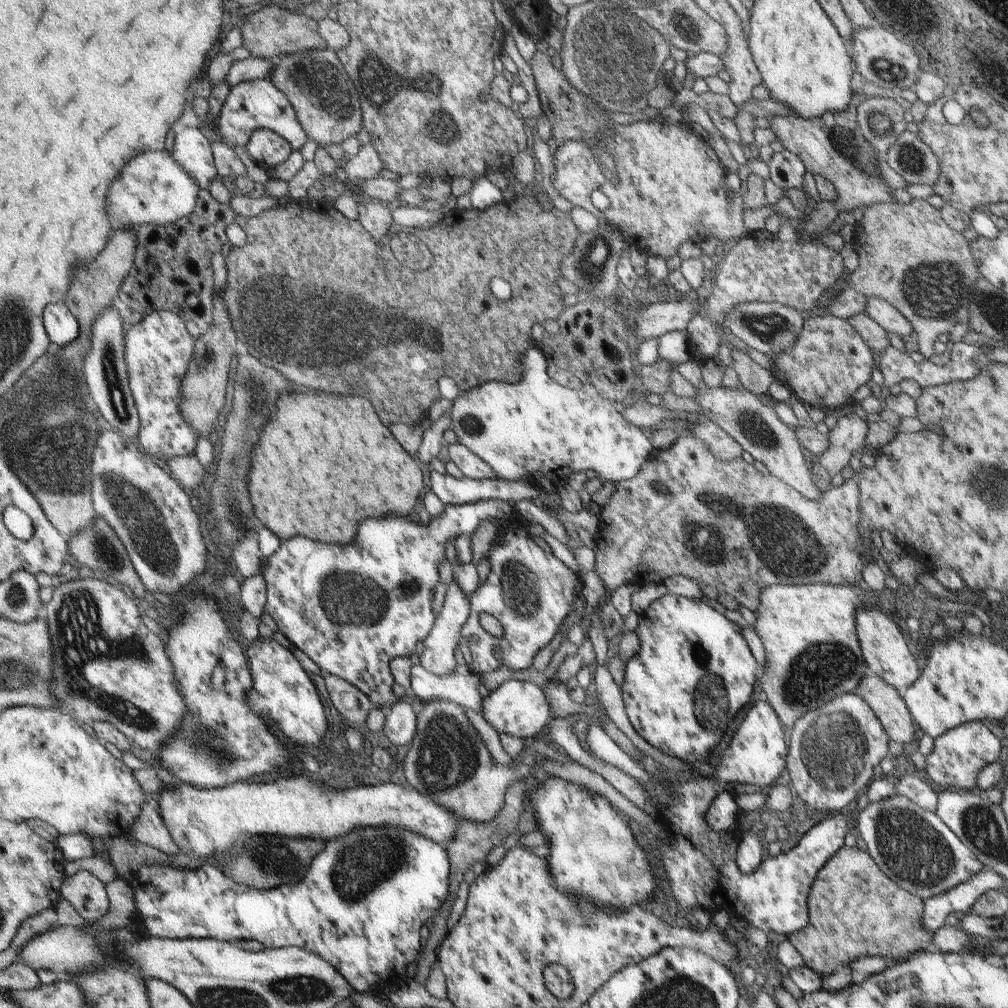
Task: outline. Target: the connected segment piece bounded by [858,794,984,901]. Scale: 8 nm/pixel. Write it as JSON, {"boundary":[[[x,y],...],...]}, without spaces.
{"boundary":[[[896,794],[886,800],[870,803],[858,816],[858,832],[867,844],[872,860],[900,888],[925,901],[967,883],[984,870],[982,861],[959,837],[952,834],[952,842],[948,842],[948,836],[944,838],[950,829],[937,813],[914,804],[906,796]]]}

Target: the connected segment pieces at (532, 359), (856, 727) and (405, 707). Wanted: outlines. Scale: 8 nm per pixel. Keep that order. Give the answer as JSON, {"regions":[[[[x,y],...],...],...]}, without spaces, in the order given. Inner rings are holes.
{"regions":[[[[537,346],[524,352],[524,356],[520,358],[520,366],[520,382],[512,384],[488,381],[469,391],[460,392],[452,401],[449,411],[450,428],[454,430],[458,443],[464,444],[486,464],[490,464],[498,479],[512,482],[526,480],[528,484],[539,486],[540,480],[546,476],[556,483],[564,484],[567,477],[574,472],[593,470],[604,485],[607,482],[617,484],[638,474],[654,452],[648,433],[626,422],[609,399],[590,396],[584,394],[582,389],[570,390],[556,384],[548,375],[548,360]]],[[[840,694],[826,706],[804,713],[792,728],[787,768],[790,786],[812,810],[838,812],[866,786],[872,768],[888,754],[888,738],[879,717],[859,695]]],[[[401,700],[398,704],[383,708],[383,712],[385,716],[383,733],[390,740],[392,748],[411,744],[416,730],[417,706]]]]}

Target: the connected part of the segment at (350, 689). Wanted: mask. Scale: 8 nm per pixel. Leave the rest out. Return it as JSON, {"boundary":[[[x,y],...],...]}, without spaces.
{"boundary":[[[327,674],[324,679],[331,700],[343,719],[365,730],[367,717],[373,707],[368,696],[341,676]]]}

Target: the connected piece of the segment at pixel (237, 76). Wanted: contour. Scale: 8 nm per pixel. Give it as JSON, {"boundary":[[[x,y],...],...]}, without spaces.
{"boundary":[[[251,56],[247,59],[236,60],[232,70],[230,70],[226,81],[231,89],[242,82],[252,82],[252,80],[270,79],[274,66],[278,67],[282,59],[266,60],[266,58],[256,58]]]}

